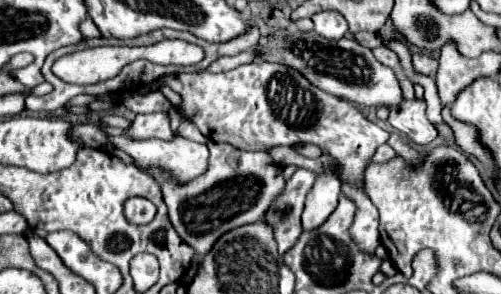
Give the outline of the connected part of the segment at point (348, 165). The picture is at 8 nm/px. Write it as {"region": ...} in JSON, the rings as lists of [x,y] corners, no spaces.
{"region":[[[252,62],[220,74],[170,74],[164,76],[164,82],[182,96],[180,110],[184,116],[194,120],[198,114],[198,130],[214,142],[226,142],[244,150],[316,144],[336,158],[338,166],[340,164],[336,168],[341,180],[341,193],[356,202],[352,236],[362,250],[376,250],[380,244],[378,208],[374,208],[372,200],[361,188],[368,160],[376,148],[388,140],[388,132],[378,124],[366,120],[350,102],[314,88],[302,74],[284,64]]]}

